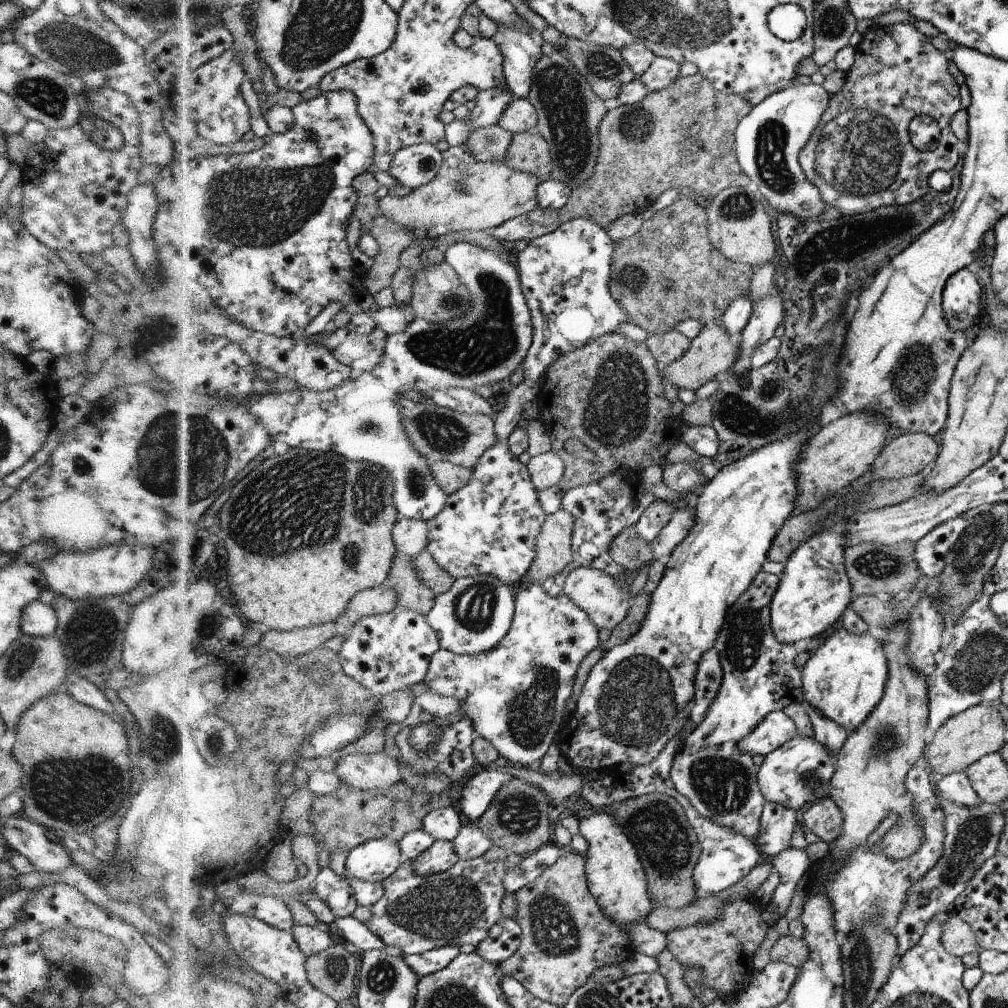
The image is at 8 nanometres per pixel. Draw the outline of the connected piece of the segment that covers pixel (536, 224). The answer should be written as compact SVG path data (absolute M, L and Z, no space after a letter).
M537 208L534 212L503 222L489 233L498 241L532 240L553 233L562 224L557 210Z

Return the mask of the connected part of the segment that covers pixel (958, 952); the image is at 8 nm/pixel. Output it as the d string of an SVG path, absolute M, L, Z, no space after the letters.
M954 913L949 914L944 924L942 942L948 952L960 958L964 954L981 951L970 926Z

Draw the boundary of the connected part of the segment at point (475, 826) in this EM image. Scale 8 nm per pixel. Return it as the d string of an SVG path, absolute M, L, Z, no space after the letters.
M463 822L458 836L452 843L459 860L465 861L482 857L493 845L491 838L479 827L479 822Z

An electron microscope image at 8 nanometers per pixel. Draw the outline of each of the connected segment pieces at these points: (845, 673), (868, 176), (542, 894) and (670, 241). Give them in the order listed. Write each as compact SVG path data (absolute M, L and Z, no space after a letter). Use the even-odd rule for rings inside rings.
M836 627L830 638L824 639L813 656L804 664L802 692L805 701L821 712L823 717L837 725L855 732L871 716L884 696L885 684L889 678L889 663L882 640L870 633L853 635Z
M914 21L888 28L875 25L862 35L862 41L854 47L856 60L846 73L844 86L840 92L829 95L830 110L825 110L826 122L817 126L814 142L805 146L806 154L802 154L801 164L807 179L820 189L826 204L848 216L876 210L878 206L905 205L924 197L930 190L928 178L935 170L952 174L965 145L960 144L950 129L952 116L962 108L961 81L950 74L946 54L932 45L930 37L916 29ZM924 115L931 117L941 129L940 142L927 151L915 148L909 134L913 118Z
M561 849L561 855L554 864L547 866L538 878L513 894L517 902L514 920L521 926L521 944L512 957L498 964L504 975L517 978L530 994L559 1007L564 1006L596 970L606 965L618 966L634 953L628 934L605 916L599 902L590 892L584 864L584 856Z
M684 196L653 214L656 216L652 226L654 230L646 228L644 224L642 230L632 238L615 243L613 263L610 266L610 295L627 313L632 324L636 323L654 335L675 330L679 323L689 319L711 324L717 321L737 298L747 296L754 268L726 258L708 242L707 209Z

